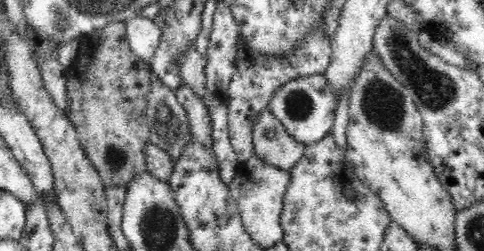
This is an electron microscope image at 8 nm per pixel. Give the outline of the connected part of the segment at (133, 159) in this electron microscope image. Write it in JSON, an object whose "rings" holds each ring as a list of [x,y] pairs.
{"rings":[[[110,22],[102,29],[85,37],[83,67],[78,77],[66,82],[69,97],[67,116],[77,131],[86,157],[90,158],[94,169],[102,180],[103,187],[125,187],[134,177],[146,173],[145,147],[150,144],[150,127],[147,118],[147,99],[150,93],[150,62],[140,59],[131,49],[126,39],[124,22]]]}

